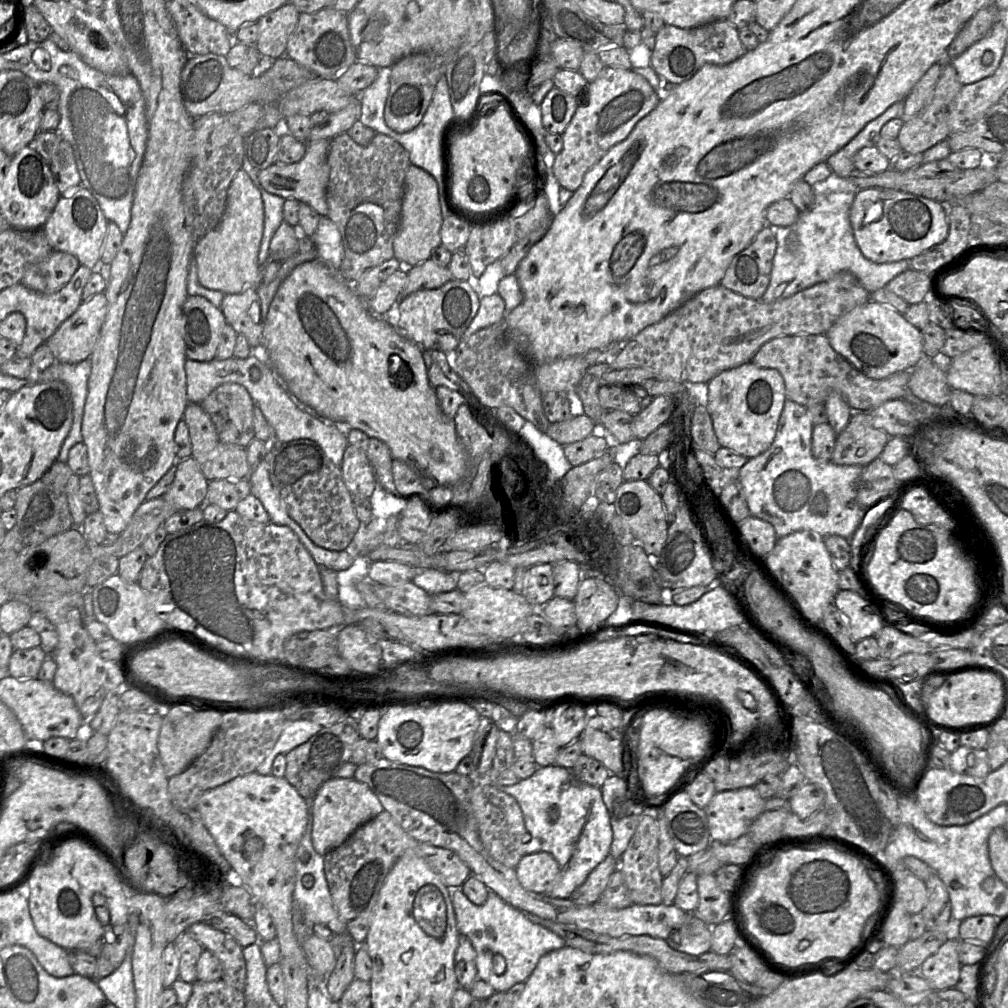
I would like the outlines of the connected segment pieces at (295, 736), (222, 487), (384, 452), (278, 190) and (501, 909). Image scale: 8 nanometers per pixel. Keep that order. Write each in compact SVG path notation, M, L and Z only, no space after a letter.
M307 719L287 721L287 726L282 731L274 748L257 767L255 772L260 775L270 775L273 761L277 755L286 755L297 746L307 742L322 728L321 725Z
M249 479L213 480L208 483L206 503L225 511L235 510L238 503L251 494Z
M370 438L366 455L373 467L377 485L397 495L392 473L393 456L389 447L380 439Z
M330 139L308 140L305 143L307 144L306 153L300 161L293 164L273 163L258 172L259 182L269 193L284 199L295 199L300 203L306 203L322 217L327 217L326 189L330 173L327 154Z
M461 888L451 889L457 928L466 936L476 951L478 978L492 986L495 992L506 992L513 985L524 982L545 954L566 946L563 938L549 929L535 924L520 910L505 902L494 892L483 905L475 905Z

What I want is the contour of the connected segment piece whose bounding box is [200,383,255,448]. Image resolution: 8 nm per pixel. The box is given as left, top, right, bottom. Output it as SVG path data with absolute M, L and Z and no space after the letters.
M225 383L213 390L200 404L212 419L217 431L224 429L223 420L231 421L240 433L236 444L247 448L254 435L255 403L249 392L236 383Z

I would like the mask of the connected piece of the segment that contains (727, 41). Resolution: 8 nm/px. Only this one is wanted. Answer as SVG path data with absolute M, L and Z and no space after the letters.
M727 19L692 28L665 24L656 33L650 64L659 76L678 85L693 77L706 63L726 65L740 58L745 52L746 49L739 38L739 29Z

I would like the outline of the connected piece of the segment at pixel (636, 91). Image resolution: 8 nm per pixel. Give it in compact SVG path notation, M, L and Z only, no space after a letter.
M604 66L594 81L578 97L579 105L562 134L563 148L556 154L552 172L561 187L574 192L586 172L614 145L625 140L635 125L659 104L649 82L631 69Z

